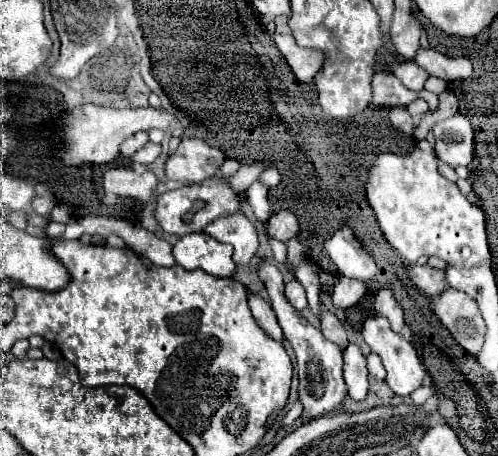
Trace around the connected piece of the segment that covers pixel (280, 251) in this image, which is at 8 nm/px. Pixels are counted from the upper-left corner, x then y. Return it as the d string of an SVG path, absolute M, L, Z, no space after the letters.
M265 223L265 235L267 235L269 245L271 245L271 249L273 249L273 257L275 257L275 261L285 263L285 257L287 257L287 247L285 247L285 243L281 243L281 241L273 239L273 237L267 233L267 223Z

